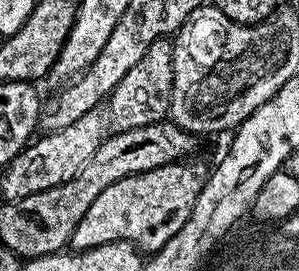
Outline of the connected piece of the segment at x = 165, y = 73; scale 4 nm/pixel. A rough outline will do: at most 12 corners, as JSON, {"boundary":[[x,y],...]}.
{"boundary":[[162,38],[110,94],[122,132],[166,119],[173,42]]}

